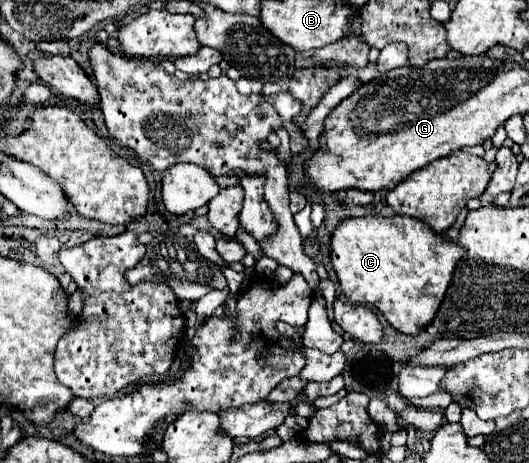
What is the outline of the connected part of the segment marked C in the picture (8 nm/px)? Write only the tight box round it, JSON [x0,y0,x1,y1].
[330,216,466,334]

